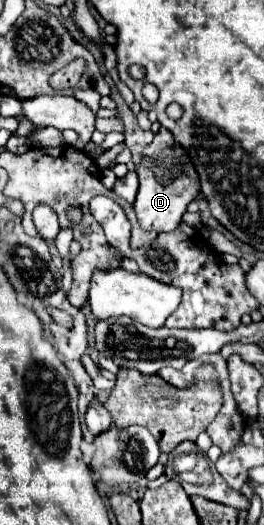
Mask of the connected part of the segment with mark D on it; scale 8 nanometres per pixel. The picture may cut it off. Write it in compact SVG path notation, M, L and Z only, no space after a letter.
M161 129L155 135L153 143L143 151L143 161L137 167L137 175L139 193L133 207L141 229L157 233L173 231L181 223L181 215L185 213L187 205L199 193L199 177L191 159L167 129Z

